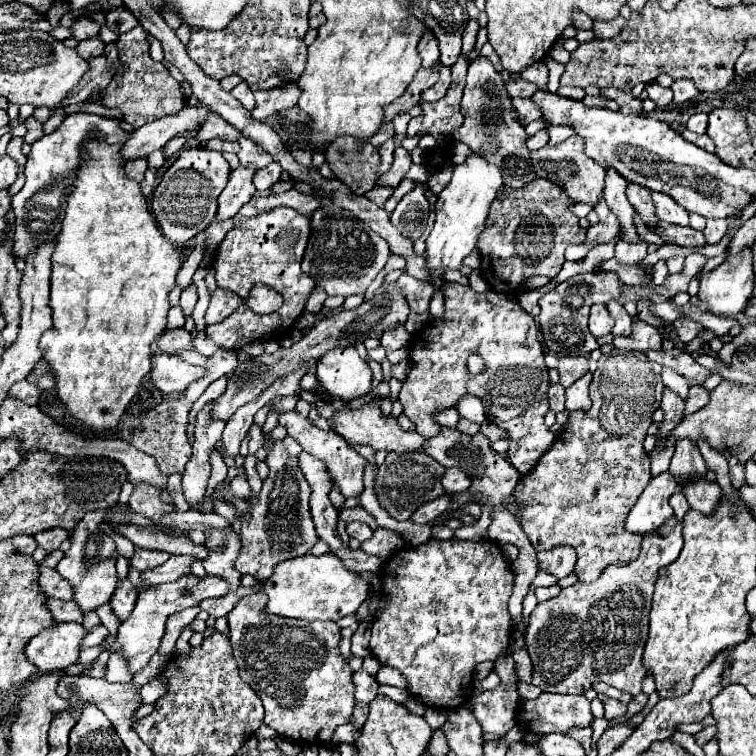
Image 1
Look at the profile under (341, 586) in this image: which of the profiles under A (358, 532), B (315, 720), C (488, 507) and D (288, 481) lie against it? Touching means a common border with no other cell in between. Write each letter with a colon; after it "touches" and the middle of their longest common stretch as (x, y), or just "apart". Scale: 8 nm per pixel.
A: apart
B: touches (287, 617)
C: apart
D: touches (283, 561)

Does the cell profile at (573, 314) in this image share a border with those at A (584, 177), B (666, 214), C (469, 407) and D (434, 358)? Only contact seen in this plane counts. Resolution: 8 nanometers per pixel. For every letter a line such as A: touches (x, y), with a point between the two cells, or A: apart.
A: apart
B: apart
C: apart
D: touches (539, 335)

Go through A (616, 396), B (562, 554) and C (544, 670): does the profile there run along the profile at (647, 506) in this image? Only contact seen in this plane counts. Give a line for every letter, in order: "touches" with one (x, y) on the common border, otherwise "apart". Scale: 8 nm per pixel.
A: touches (632, 507)
B: apart
C: touches (657, 528)

